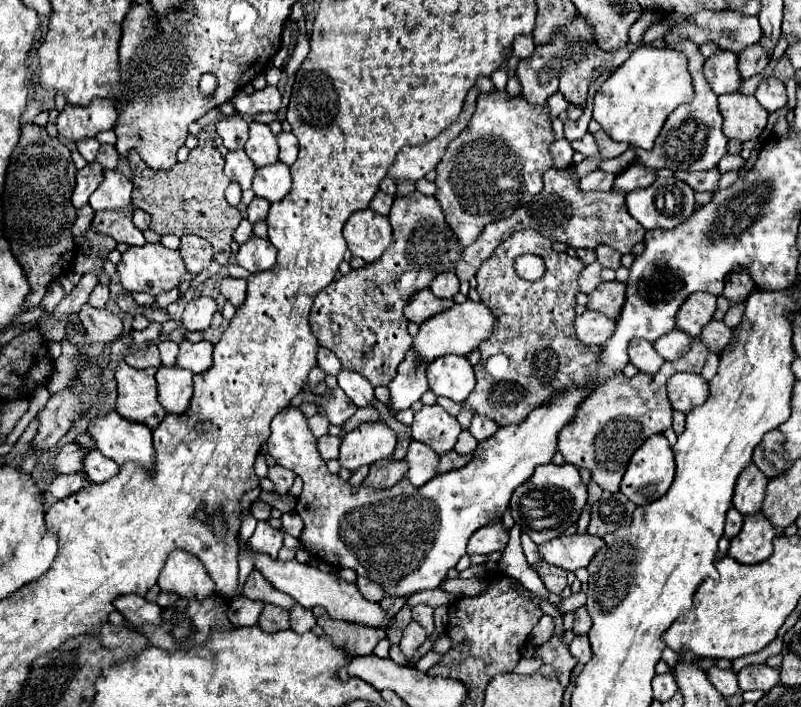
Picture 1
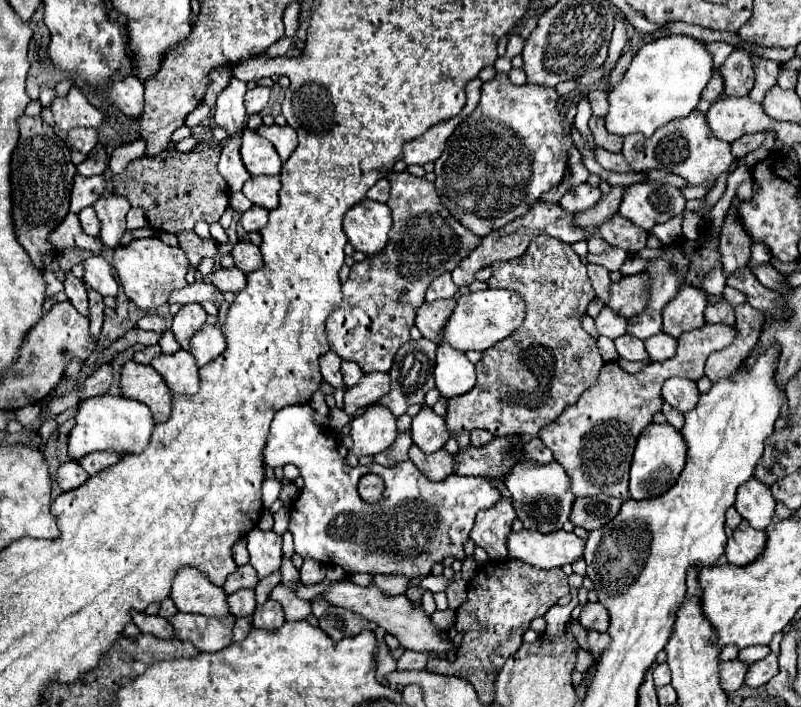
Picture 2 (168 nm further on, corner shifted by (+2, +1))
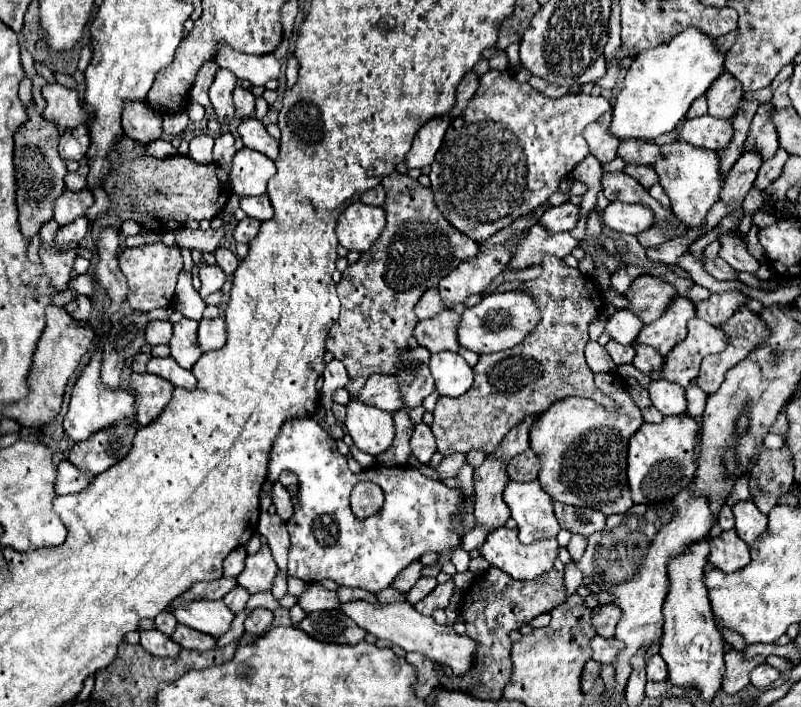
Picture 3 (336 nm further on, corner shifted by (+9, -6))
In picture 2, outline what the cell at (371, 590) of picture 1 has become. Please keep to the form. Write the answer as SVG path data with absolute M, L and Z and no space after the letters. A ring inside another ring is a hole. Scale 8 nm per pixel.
M374 576L374 586L378 586L384 594L388 596L396 596L396 594L404 594L408 590L408 578L406 576Z

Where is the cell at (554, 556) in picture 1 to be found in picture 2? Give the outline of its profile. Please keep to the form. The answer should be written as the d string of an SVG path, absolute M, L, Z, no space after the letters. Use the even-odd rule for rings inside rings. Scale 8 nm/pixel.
M522 528L520 532L510 532L508 536L508 556L532 564L536 568L556 568L564 564L572 564L582 558L584 540L574 532L552 532L540 534Z

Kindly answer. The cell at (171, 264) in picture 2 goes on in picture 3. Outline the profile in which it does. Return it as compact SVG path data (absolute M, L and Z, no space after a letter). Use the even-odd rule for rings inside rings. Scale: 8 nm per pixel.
M149 243L149 245L125 249L117 259L119 259L119 267L129 283L129 293L127 293L125 301L129 303L129 307L133 311L149 313L157 307L171 305L173 293L175 293L175 283L177 283L181 269L183 269L183 259L181 259L179 247L175 247L175 245L167 247L163 243Z

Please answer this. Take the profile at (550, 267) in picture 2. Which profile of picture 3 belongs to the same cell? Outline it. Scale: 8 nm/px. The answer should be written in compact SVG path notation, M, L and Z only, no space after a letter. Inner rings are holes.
M545 253L541 259L541 275L535 281L519 283L513 291L523 291L529 293L535 299L537 309L541 311L541 321L535 325L535 329L513 349L491 353L491 355L481 355L477 365L473 367L475 371L475 381L467 393L453 401L445 401L445 397L439 397L435 411L433 411L433 425L431 431L437 439L437 451L447 455L453 453L467 453L469 449L483 449L487 455L493 453L493 449L503 441L503 437L517 427L525 417L539 417L543 415L555 401L565 399L565 397L587 397L593 399L609 409L615 409L615 403L595 387L593 383L593 371L589 369L583 349L585 343L589 341L589 321L599 317L603 303L599 299L599 291L593 283L591 277L583 275L579 269L569 267L563 259Z

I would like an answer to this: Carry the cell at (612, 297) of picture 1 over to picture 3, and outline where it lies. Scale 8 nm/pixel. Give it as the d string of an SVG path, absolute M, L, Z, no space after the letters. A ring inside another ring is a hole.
M639 275L625 291L625 297L629 301L627 309L633 311L643 323L651 323L661 315L675 293L675 287L665 283L663 279Z

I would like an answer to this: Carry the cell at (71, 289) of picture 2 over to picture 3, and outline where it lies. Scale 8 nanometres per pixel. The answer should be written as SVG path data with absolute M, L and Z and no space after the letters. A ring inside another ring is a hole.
M41 247L39 255L41 255L41 261L43 261L45 275L51 279L51 287L57 293L65 291L69 281L71 281L71 269L73 269L73 261L77 257L77 251L75 249L51 251L51 249Z

